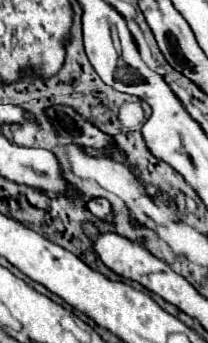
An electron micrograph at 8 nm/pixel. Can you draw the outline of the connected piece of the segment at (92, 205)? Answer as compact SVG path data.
M98 198L98 200L88 202L88 208L90 208L98 218L106 218L106 214L110 212L110 202L104 200L104 198Z

